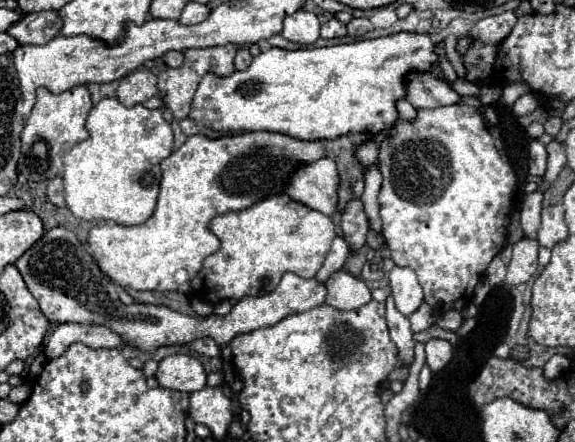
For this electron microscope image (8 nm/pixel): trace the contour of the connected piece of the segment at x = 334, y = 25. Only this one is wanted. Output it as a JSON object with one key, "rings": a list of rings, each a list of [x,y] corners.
{"rings":[[[332,17],[324,27],[322,27],[322,37],[332,39],[332,37],[344,37],[346,35],[346,25],[340,23],[336,17]]]}

